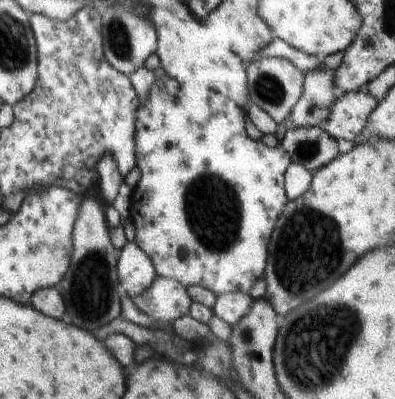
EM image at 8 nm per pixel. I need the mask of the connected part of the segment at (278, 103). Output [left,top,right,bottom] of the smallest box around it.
[247,58,306,123]

